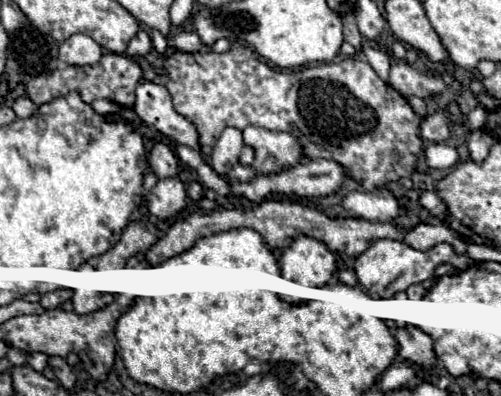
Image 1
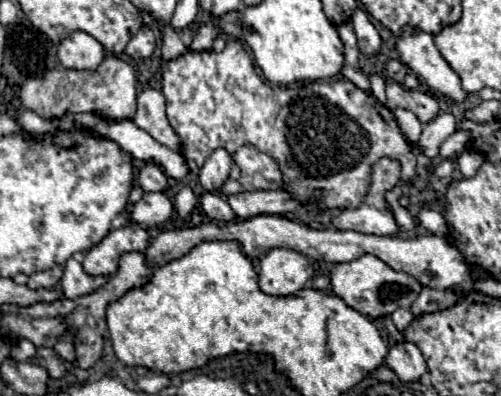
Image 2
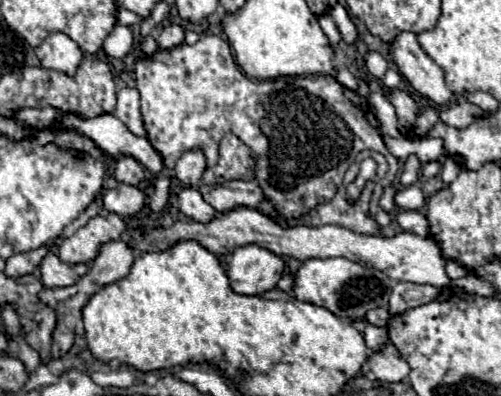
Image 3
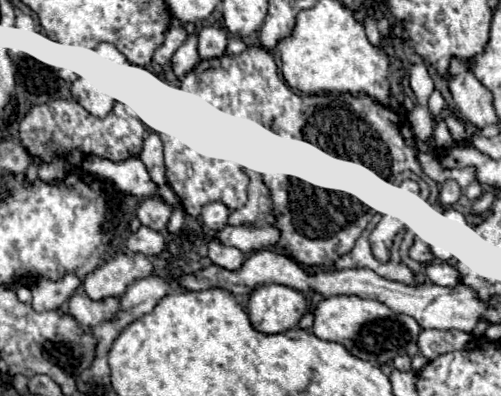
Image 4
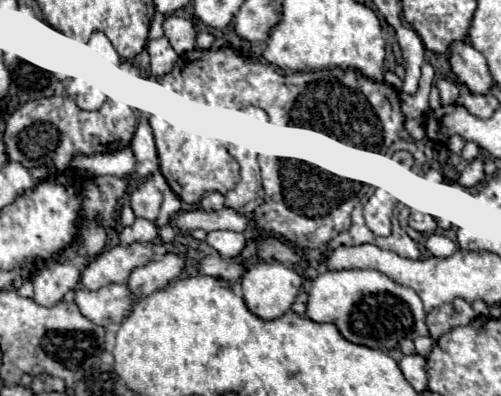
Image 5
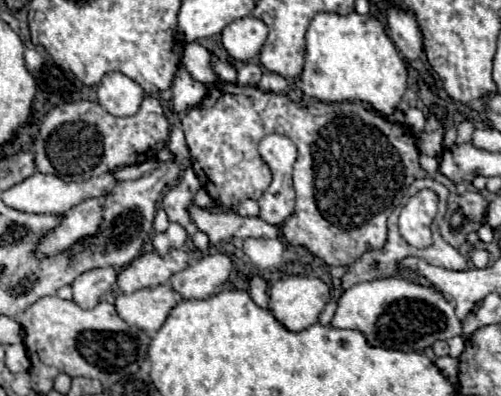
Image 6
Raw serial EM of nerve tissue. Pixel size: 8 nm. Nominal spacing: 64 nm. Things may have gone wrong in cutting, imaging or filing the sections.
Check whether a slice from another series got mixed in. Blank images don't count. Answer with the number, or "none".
none

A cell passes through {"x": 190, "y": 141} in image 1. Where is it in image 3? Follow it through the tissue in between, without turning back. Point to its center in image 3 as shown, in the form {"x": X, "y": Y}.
{"x": 128, "y": 109}

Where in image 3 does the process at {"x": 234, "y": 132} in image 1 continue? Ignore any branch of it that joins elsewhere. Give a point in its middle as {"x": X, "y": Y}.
{"x": 190, "y": 169}

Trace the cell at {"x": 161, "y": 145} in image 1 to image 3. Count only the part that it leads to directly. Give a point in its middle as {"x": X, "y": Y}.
{"x": 129, "y": 171}

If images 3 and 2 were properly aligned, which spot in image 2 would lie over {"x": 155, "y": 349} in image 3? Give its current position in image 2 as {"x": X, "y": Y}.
{"x": 185, "y": 355}

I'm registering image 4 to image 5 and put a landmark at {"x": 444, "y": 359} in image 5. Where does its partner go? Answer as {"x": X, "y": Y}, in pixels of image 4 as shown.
{"x": 439, "y": 380}

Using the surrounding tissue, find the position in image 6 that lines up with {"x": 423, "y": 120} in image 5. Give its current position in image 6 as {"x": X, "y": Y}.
{"x": 443, "y": 155}

